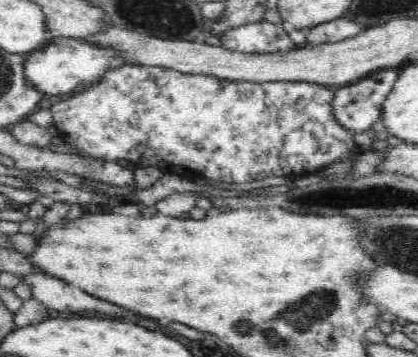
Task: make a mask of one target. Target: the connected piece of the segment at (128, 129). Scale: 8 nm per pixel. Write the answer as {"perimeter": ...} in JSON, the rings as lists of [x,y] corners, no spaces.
{"perimeter":[[[119,66],[119,68],[111,68],[105,72],[105,80],[99,84],[99,86],[95,86],[95,88],[91,88],[91,90],[87,90],[87,92],[83,92],[83,94],[79,94],[79,96],[73,96],[73,98],[69,98],[69,100],[59,101],[55,103],[51,108],[50,112],[53,117],[52,126],[58,131],[59,137],[64,140],[64,144],[67,143],[67,146],[75,152],[75,154],[67,154],[71,155],[71,157],[79,157],[81,161],[87,161],[87,165],[97,165],[97,164],[111,164],[116,162],[129,162],[135,167],[146,167],[146,166],[158,166],[159,168],[166,168],[171,173],[176,173],[177,175],[182,175],[185,178],[189,178],[192,175],[202,175],[206,178],[210,178],[211,180],[219,180],[221,182],[251,182],[253,180],[263,180],[263,178],[269,178],[269,176],[285,176],[285,174],[291,174],[291,172],[295,172],[295,174],[304,174],[308,171],[317,170],[321,166],[327,164],[327,162],[331,162],[333,158],[339,158],[340,155],[347,154],[348,151],[357,151],[357,146],[354,144],[354,138],[352,134],[346,132],[343,128],[339,127],[337,121],[335,121],[335,117],[333,117],[333,113],[331,113],[331,102],[333,100],[333,88],[324,87],[324,86],[313,86],[308,85],[304,82],[264,82],[263,84],[255,84],[251,82],[233,82],[228,80],[223,80],[217,77],[208,77],[204,74],[192,75],[192,74],[183,74],[176,72],[175,70],[159,70],[159,68],[155,66]]]}

